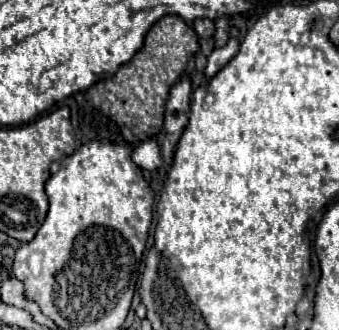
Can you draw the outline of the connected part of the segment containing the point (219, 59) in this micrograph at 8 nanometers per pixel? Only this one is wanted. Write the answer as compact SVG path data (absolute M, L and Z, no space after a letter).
M233 29L229 43L221 49L213 49L213 53L209 55L209 61L207 61L207 67L205 67L205 77L211 79L219 69L223 69L223 65L227 65L227 61L231 61L231 57L235 57L237 51L239 51L237 29Z

